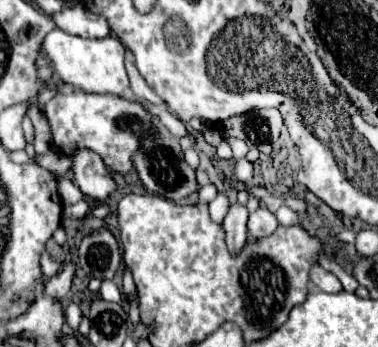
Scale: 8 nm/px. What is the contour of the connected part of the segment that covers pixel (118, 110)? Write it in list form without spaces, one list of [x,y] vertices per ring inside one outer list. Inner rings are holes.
[[[56,93],[44,107],[52,129],[52,147],[56,153],[72,155],[74,147],[98,153],[104,165],[116,173],[132,171],[132,153],[140,147],[140,137],[156,131],[152,117],[138,105],[116,95],[96,93]]]

